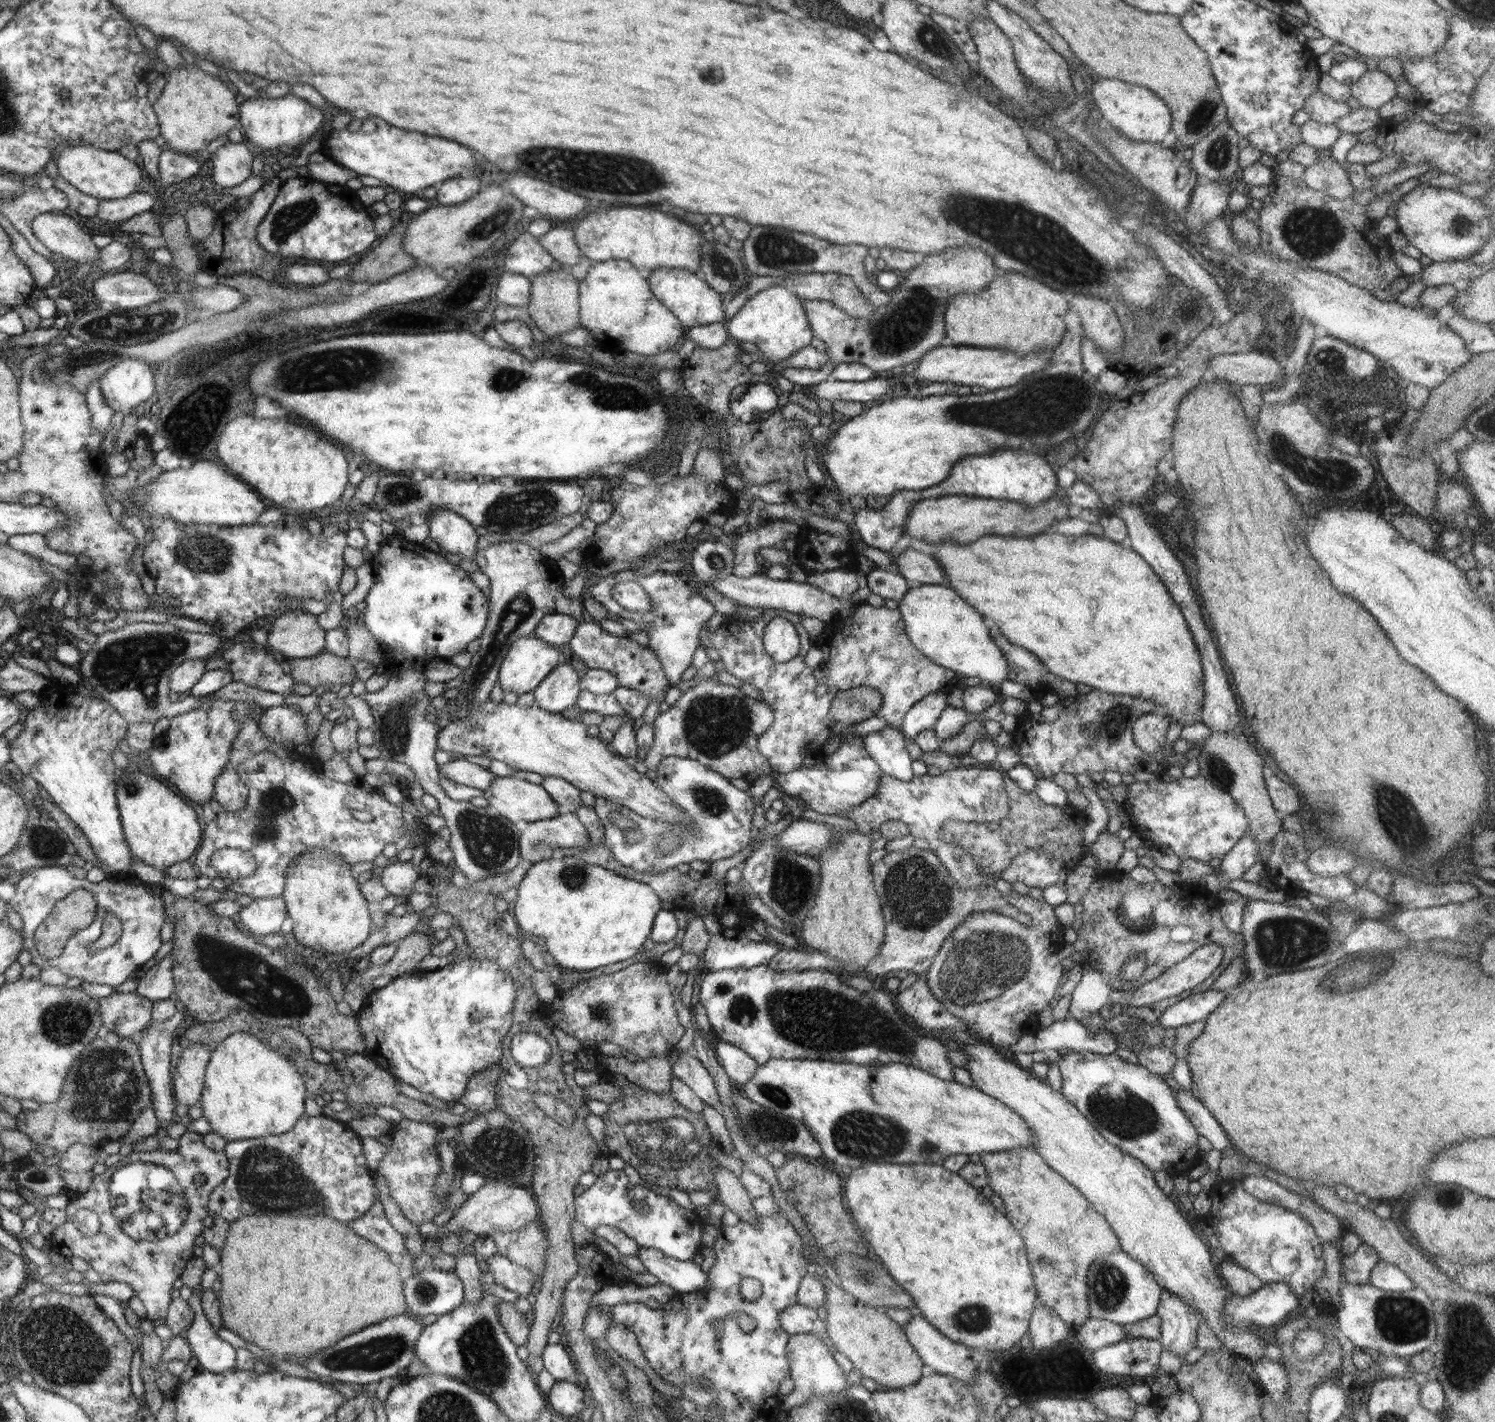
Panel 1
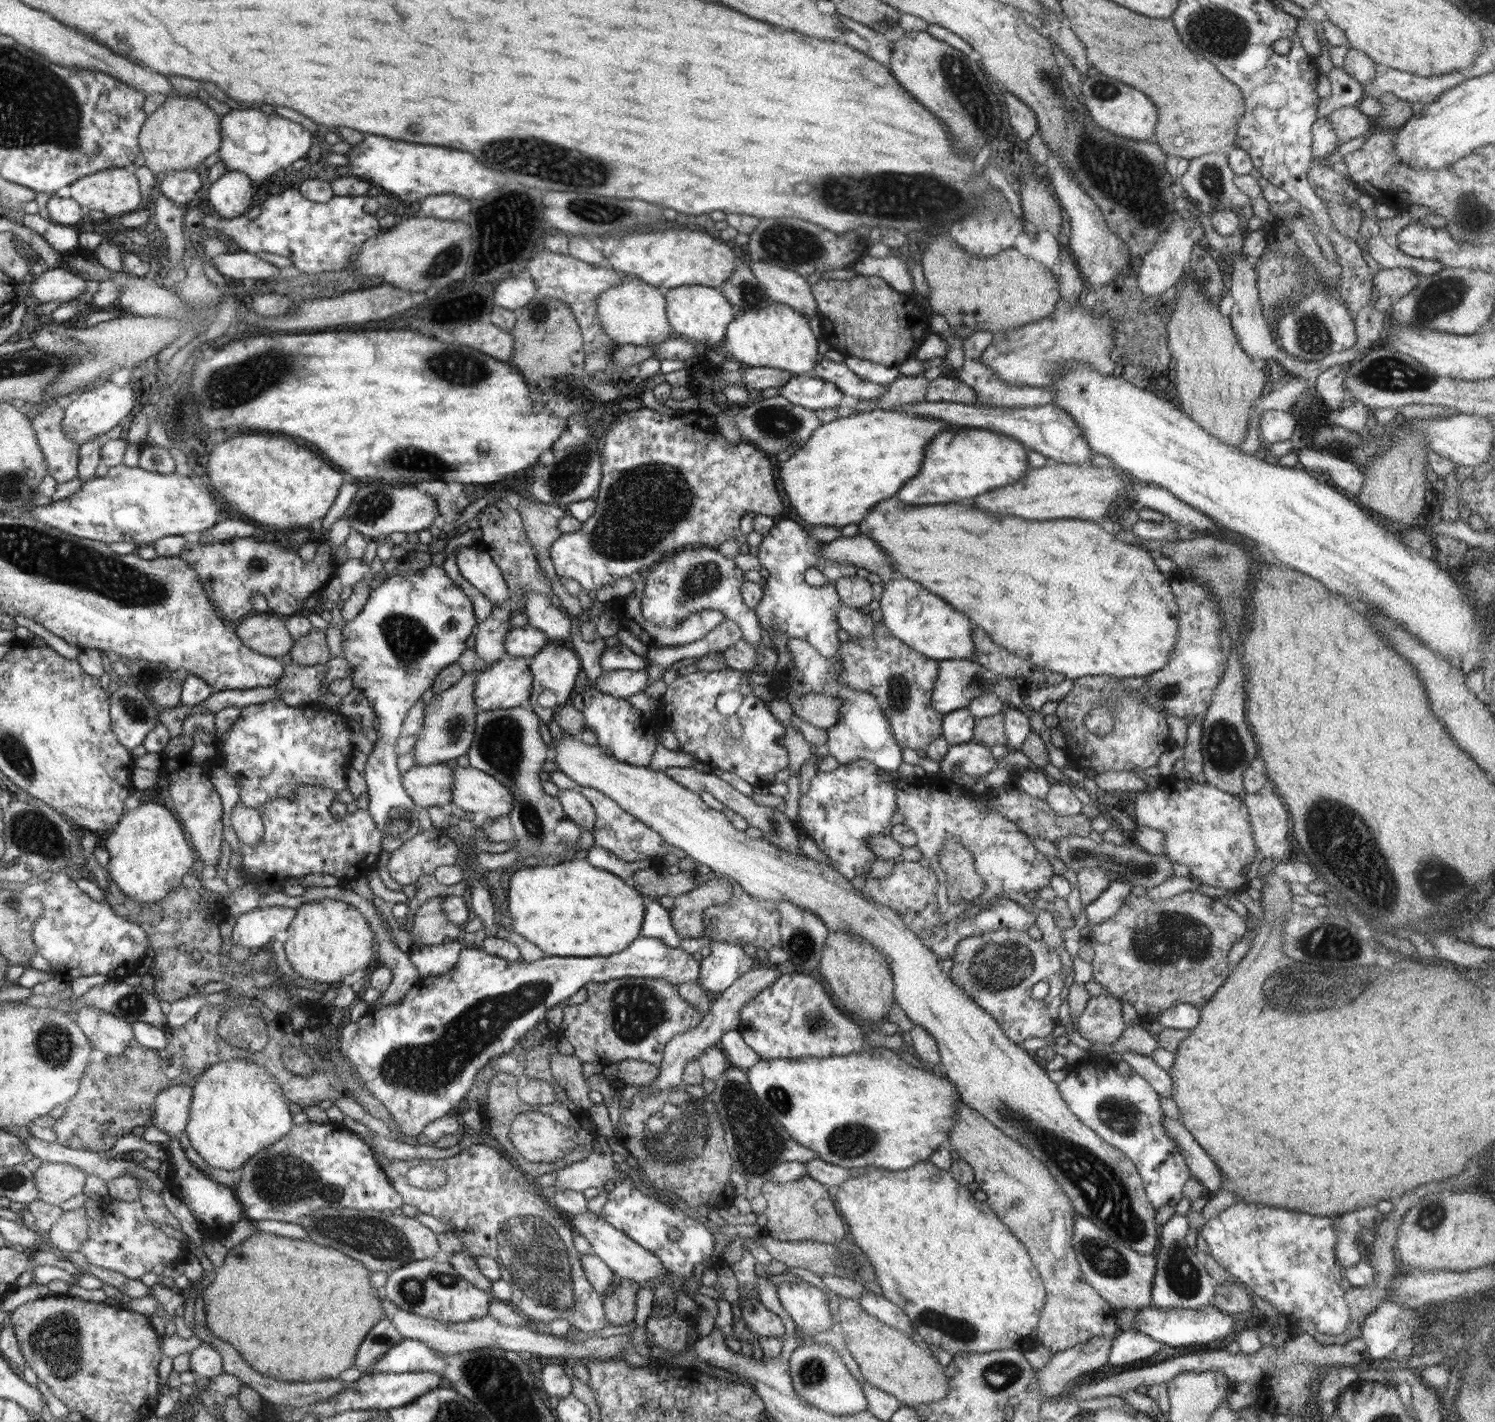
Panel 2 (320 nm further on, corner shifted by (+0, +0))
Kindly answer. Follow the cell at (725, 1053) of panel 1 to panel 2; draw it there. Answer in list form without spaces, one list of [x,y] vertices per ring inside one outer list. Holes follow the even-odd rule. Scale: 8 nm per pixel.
[[[737,1028],[725,1032],[722,1035],[719,1046],[726,1053],[729,1065],[740,1068],[740,1070],[750,1070],[754,1064],[761,1060],[758,1053],[746,1044]]]

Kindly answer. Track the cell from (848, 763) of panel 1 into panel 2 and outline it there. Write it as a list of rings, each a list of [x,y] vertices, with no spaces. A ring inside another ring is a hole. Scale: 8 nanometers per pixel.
[[[864,759],[839,764],[829,772],[818,770],[810,781],[808,792],[801,794],[798,802],[798,815],[793,823],[828,856],[829,866],[849,881],[854,876],[867,878],[877,859],[869,838],[877,834],[890,835],[893,827],[897,786],[881,778],[880,771]]]

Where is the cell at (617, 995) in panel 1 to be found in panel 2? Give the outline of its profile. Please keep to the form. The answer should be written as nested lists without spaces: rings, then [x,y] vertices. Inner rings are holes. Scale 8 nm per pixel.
[[[624,977],[600,983],[588,983],[586,1001],[563,1007],[563,1020],[559,1025],[562,1034],[575,1048],[574,1055],[584,1062],[599,1062],[607,1066],[611,1062],[632,1059],[659,1065],[663,1062],[666,1044],[673,1036],[696,1028],[703,1022],[704,1014],[679,995],[675,984],[657,978]]]

